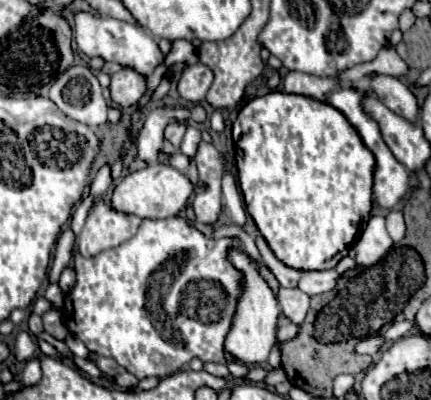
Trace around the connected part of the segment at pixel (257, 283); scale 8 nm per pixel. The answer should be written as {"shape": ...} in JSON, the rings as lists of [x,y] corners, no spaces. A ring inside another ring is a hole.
{"shape":[[[232,249],[230,259],[244,273],[244,283],[242,283],[242,297],[238,301],[234,323],[232,323],[232,329],[226,337],[226,351],[232,357],[236,357],[240,363],[246,363],[246,365],[264,363],[268,359],[270,349],[276,343],[276,321],[278,321],[280,309],[276,305],[274,293],[270,291],[266,281],[258,275],[258,271],[252,267],[248,255],[244,251]]]}

